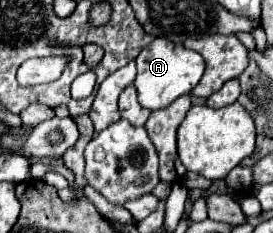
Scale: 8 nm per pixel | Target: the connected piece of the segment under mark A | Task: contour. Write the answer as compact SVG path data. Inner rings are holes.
M156 37L150 45L146 45L138 55L136 65L138 65L138 75L134 87L138 91L138 101L142 107L150 111L162 109L172 101L176 101L180 95L190 93L204 73L204 59L200 53L190 51L184 45L176 45L164 37Z

